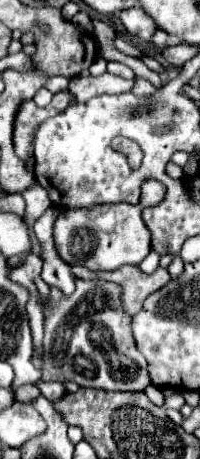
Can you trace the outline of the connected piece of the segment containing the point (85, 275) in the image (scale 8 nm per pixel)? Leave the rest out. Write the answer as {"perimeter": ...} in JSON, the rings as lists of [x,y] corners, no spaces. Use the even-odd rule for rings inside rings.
{"perimeter":[[[76,265],[72,267],[72,273],[76,278],[84,280],[104,278],[118,284],[122,288],[122,310],[128,316],[134,316],[142,308],[142,302],[150,296],[150,292],[160,290],[170,280],[168,270],[164,268],[158,268],[154,274],[144,274],[138,266],[122,266],[116,272],[93,272]]]}

